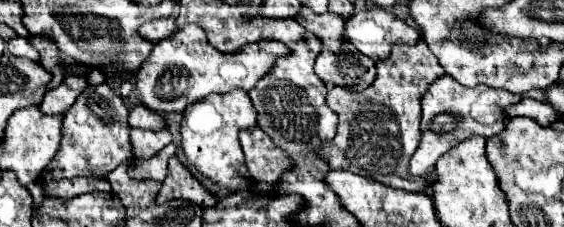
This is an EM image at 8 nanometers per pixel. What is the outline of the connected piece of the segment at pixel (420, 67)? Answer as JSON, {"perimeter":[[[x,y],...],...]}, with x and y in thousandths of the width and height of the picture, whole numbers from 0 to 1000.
{"perimeter":[[[745,167],[734,203],[699,194],[688,256],[667,264],[667,308],[670,308],[667,352],[660,361],[660,379],[645,388],[638,414],[615,388],[599,388],[599,379],[585,388],[585,405],[578,423],[582,467],[603,511],[603,546],[599,546],[596,608],[585,634],[571,643],[571,678],[582,696],[582,722],[589,749],[617,749],[617,758],[628,758],[638,775],[652,775],[667,802],[688,811],[695,828],[762,855],[762,837],[755,837],[759,819],[752,819],[752,802],[745,802],[741,784],[730,784],[723,767],[723,714],[745,617],[745,414],[752,414],[752,396],[759,388],[762,361],[770,361],[773,344],[780,344],[787,326],[787,300],[780,300],[777,256],[762,229],[759,194]]]}

